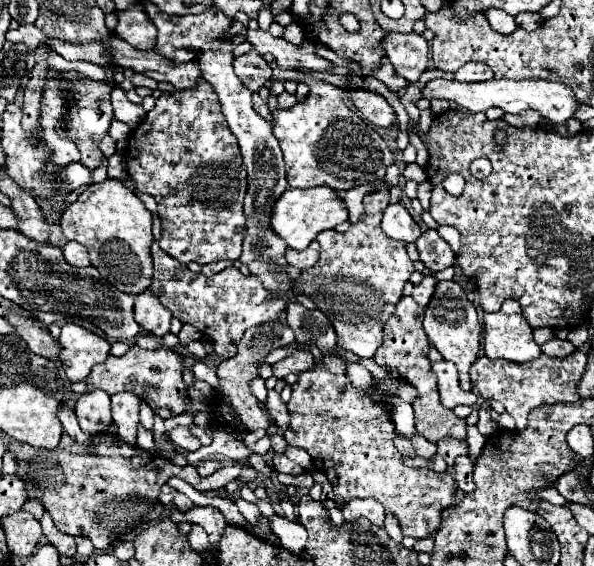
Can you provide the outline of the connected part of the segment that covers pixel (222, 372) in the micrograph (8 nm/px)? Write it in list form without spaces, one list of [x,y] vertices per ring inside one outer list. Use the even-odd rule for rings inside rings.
[[[271,320],[271,322],[265,322],[257,328],[249,328],[239,346],[237,346],[237,354],[229,360],[223,360],[219,364],[219,370],[217,370],[217,376],[219,376],[219,384],[223,388],[223,396],[229,400],[231,408],[237,412],[241,424],[247,428],[247,430],[259,430],[259,428],[269,428],[271,426],[271,420],[267,416],[267,412],[261,408],[261,404],[257,402],[257,398],[251,394],[249,390],[249,382],[253,378],[257,378],[257,370],[259,366],[265,362],[265,356],[275,350],[275,348],[283,348],[283,346],[289,346],[295,342],[295,332],[289,328],[289,324],[285,320]]]

